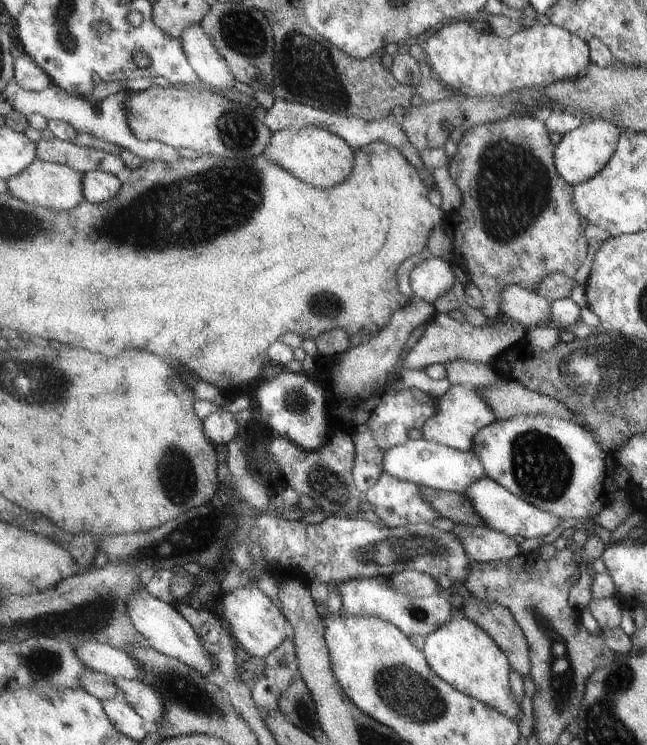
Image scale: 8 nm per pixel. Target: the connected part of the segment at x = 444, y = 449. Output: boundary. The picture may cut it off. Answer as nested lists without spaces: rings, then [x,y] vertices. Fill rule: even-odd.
[[[407,440],[405,444],[399,444],[387,452],[385,458],[385,472],[397,476],[399,480],[415,482],[421,488],[437,488],[445,492],[459,492],[465,494],[467,490],[473,488],[475,482],[489,478],[485,464],[475,450],[457,450],[447,444],[433,444],[429,440]]]

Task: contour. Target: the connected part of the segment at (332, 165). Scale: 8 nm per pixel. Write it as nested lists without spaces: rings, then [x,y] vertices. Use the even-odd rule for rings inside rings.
[[[305,126],[305,128],[285,128],[275,132],[271,138],[271,144],[263,156],[267,156],[271,162],[279,164],[281,168],[289,170],[291,174],[299,176],[301,180],[313,184],[313,186],[335,186],[349,178],[349,174],[355,170],[355,154],[357,150],[343,138],[335,136],[327,128],[321,126]]]

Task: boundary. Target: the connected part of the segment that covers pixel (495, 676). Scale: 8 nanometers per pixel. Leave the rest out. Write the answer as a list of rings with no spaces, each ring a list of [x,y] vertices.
[[[455,606],[451,620],[427,638],[423,650],[427,654],[431,668],[435,668],[435,672],[443,680],[453,684],[461,692],[475,696],[481,702],[491,704],[501,714],[519,722],[523,712],[521,712],[521,704],[515,700],[515,694],[511,688],[513,664],[507,658],[507,652],[489,636],[489,632],[485,628],[481,628],[479,624],[473,622],[465,614],[463,608]]]

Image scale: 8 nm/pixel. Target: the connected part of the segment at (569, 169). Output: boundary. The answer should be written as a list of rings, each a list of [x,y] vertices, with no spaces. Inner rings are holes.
[[[597,118],[585,122],[581,128],[569,132],[567,136],[563,136],[561,142],[557,144],[557,148],[555,148],[555,164],[557,164],[559,174],[563,176],[563,180],[573,184],[575,188],[579,184],[587,184],[589,180],[599,176],[599,172],[603,172],[607,168],[607,162],[615,152],[617,140],[619,140],[619,128],[617,128],[615,122],[597,120]]]

